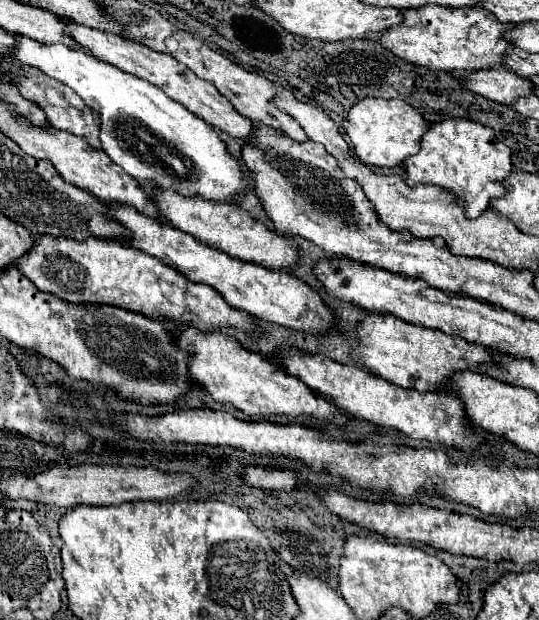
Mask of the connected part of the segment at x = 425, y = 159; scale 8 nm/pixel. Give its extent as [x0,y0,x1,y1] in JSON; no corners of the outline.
[404,118,512,216]

